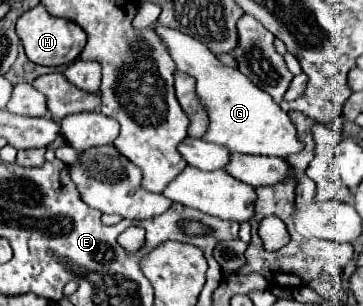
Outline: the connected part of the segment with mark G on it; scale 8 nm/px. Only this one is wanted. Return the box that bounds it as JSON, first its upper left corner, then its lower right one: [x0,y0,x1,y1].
[153,23,303,157]

